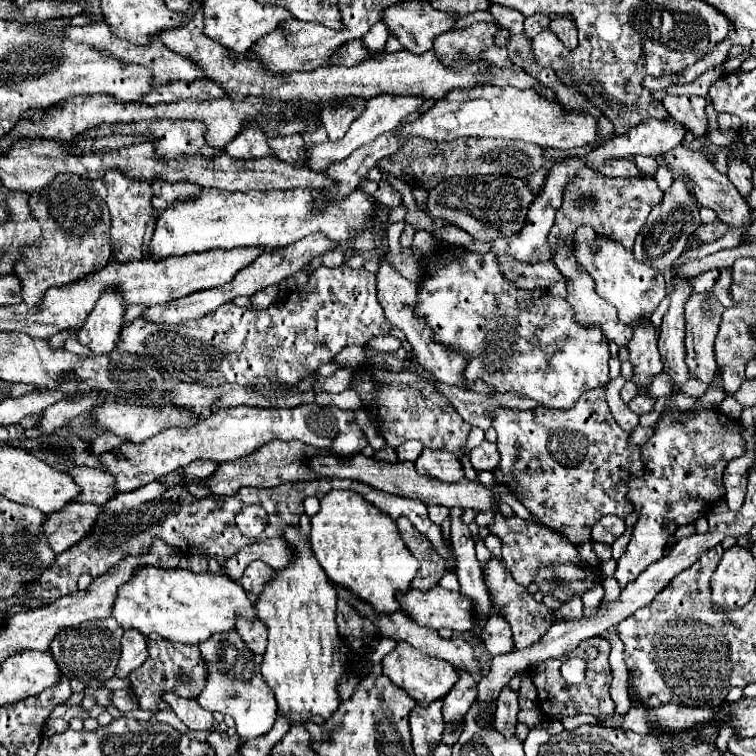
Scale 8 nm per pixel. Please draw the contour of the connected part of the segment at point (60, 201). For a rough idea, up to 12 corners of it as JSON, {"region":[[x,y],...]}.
{"region":[[103,180],[31,192],[43,232],[13,268],[27,306],[111,260]]}

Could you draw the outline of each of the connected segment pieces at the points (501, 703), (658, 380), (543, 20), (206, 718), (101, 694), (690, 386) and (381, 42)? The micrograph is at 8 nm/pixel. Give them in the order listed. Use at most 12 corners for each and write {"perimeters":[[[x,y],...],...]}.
{"perimeters":[[[501,690],[493,728],[505,738],[515,734],[517,692]],[[657,374],[645,390],[651,398],[671,396],[675,390],[669,374]],[[533,14],[525,18],[525,32],[535,38],[549,30],[549,16]],[[167,694],[165,702],[193,732],[211,730],[213,714],[195,700]],[[85,688],[87,696],[95,696],[97,704],[109,706],[111,690]],[[695,378],[681,386],[680,391],[694,398],[700,398],[708,384]],[[383,22],[371,26],[361,38],[371,54],[383,50],[389,38]]]}

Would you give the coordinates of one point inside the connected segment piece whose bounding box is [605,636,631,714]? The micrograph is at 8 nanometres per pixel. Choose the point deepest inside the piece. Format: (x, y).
(620, 673)

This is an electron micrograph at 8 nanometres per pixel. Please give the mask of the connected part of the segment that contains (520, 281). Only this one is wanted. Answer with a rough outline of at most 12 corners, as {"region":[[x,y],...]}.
{"region":[[501,256],[499,266],[521,290],[567,284],[553,260],[523,264]]}

